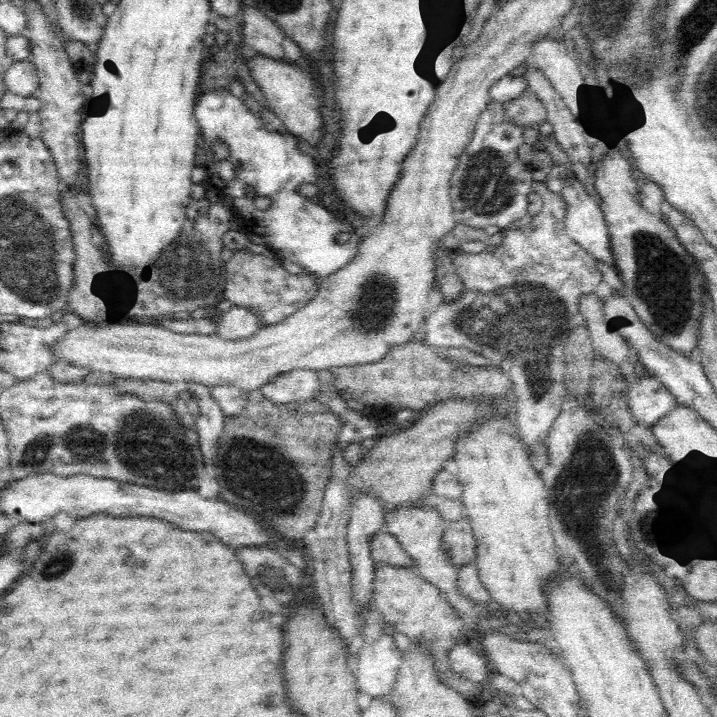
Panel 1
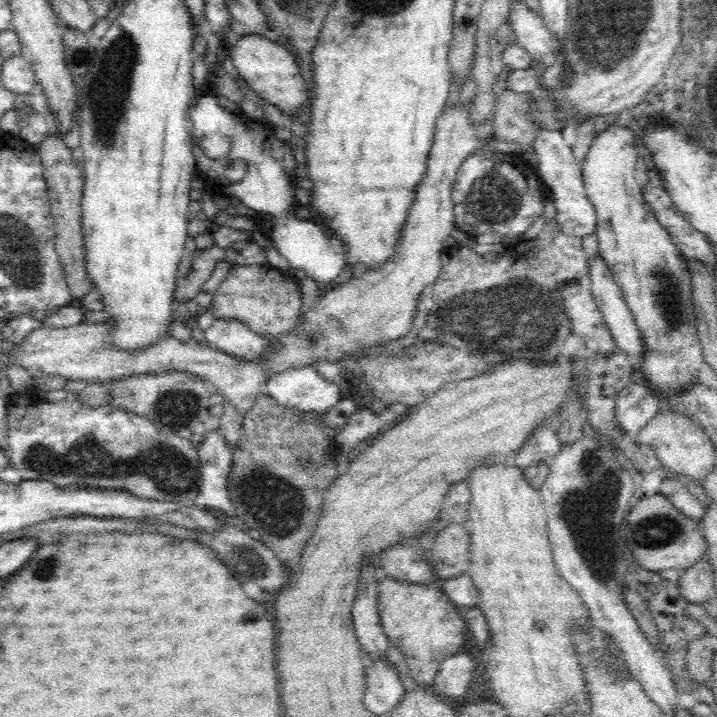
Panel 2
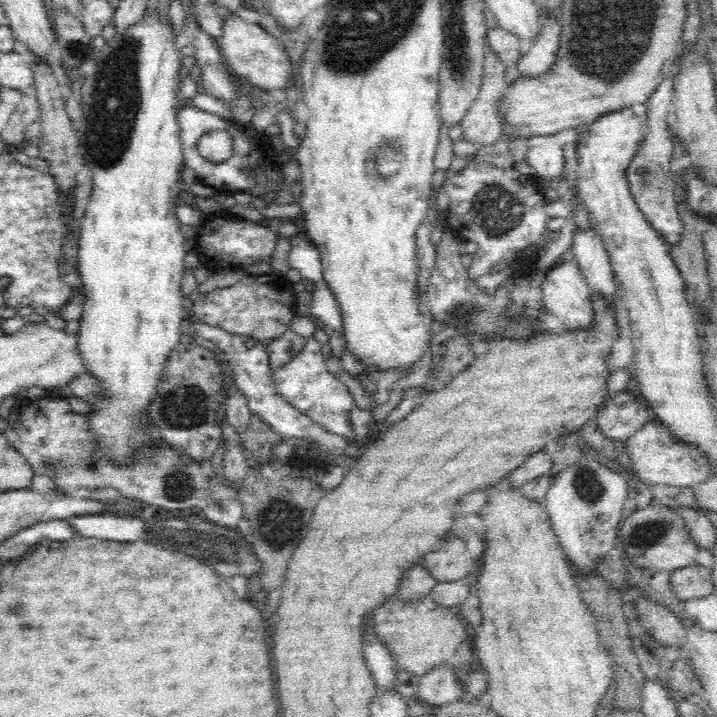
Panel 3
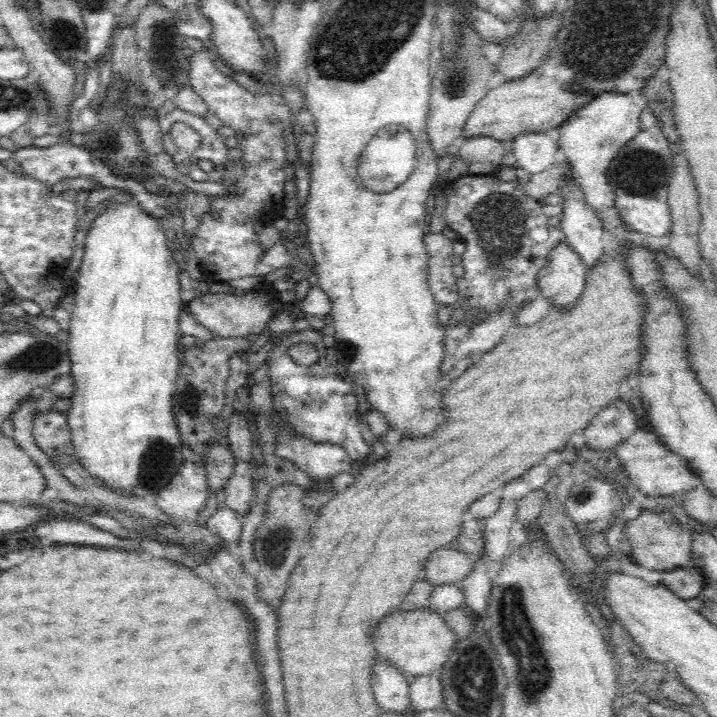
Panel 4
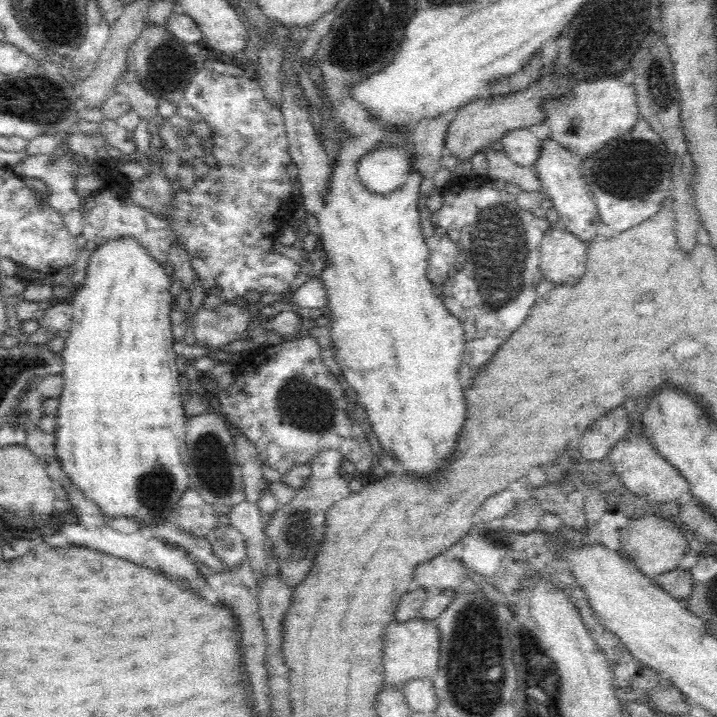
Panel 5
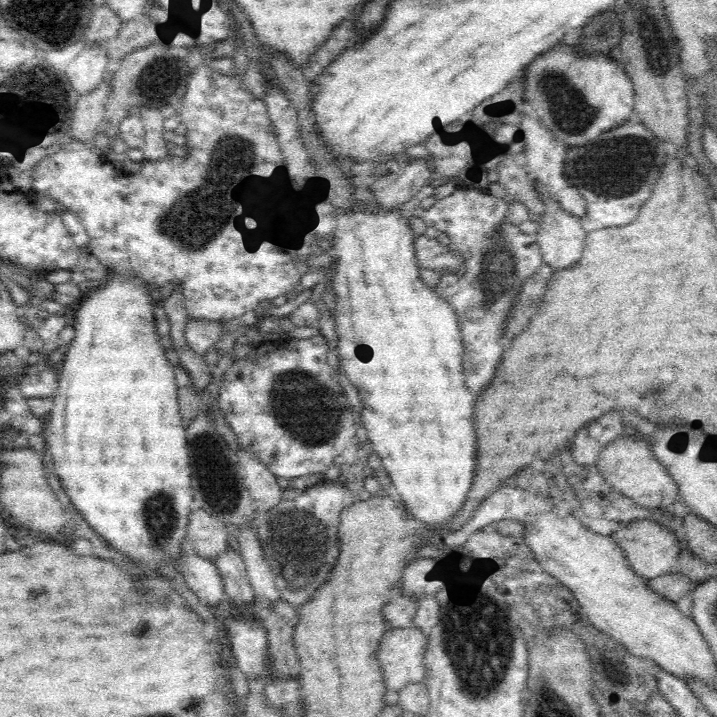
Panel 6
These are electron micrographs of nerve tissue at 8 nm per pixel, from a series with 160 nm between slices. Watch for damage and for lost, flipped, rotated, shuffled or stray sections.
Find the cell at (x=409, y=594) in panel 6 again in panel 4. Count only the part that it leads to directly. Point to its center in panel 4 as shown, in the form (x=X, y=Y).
(x=447, y=567)

